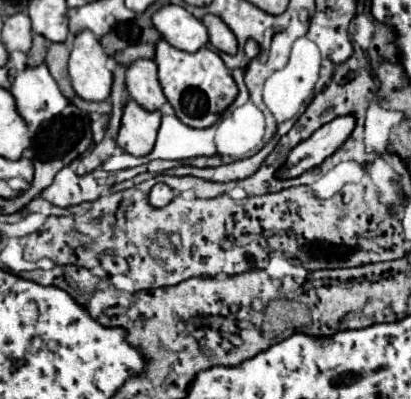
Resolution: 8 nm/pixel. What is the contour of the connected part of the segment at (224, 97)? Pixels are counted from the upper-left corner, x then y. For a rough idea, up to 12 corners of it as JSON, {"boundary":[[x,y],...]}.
{"boundary":[[157,43],[159,83],[175,115],[205,129],[237,97],[223,59]]}

